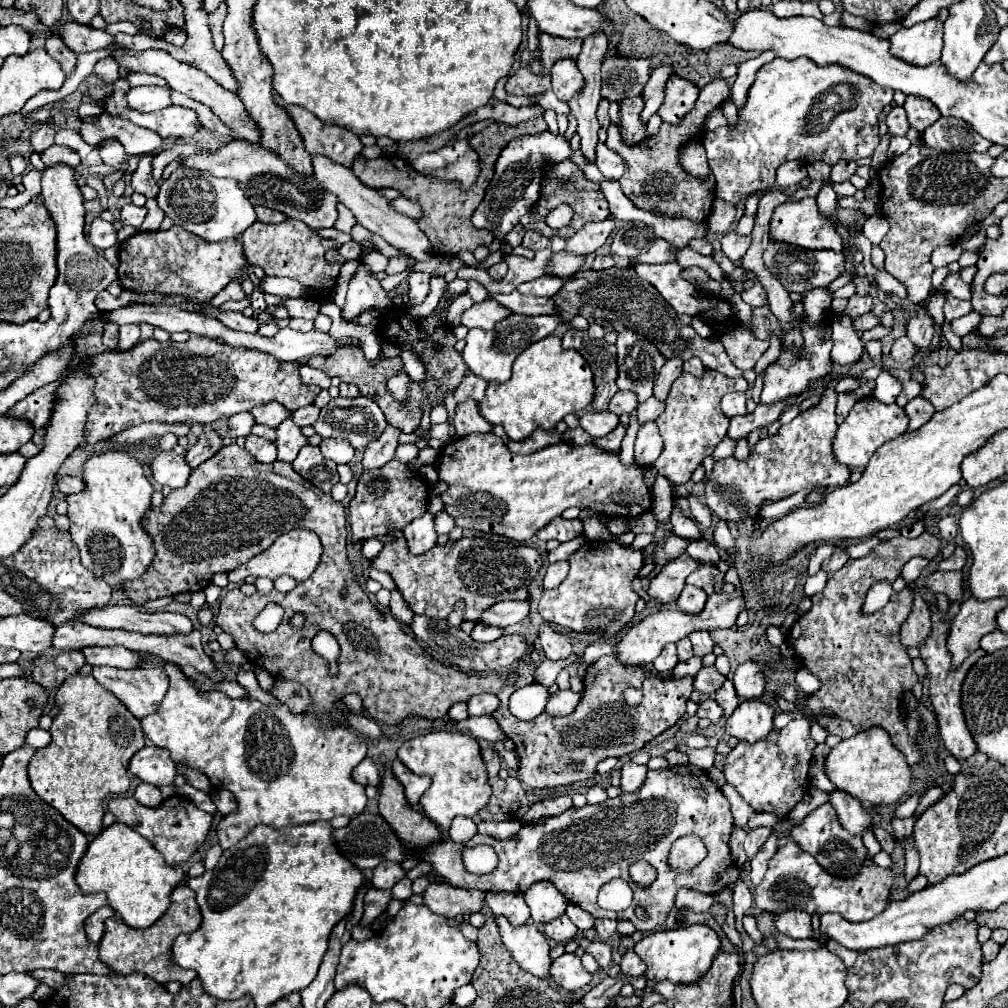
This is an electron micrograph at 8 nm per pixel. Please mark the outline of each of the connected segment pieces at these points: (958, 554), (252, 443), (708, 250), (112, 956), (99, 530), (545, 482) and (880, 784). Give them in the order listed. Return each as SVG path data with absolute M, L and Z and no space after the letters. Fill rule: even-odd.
M956 547L954 555L952 555L950 559L942 559L942 561L940 561L938 569L940 569L940 571L960 571L960 569L966 565L966 561L968 561L966 551L964 551L962 547Z
M248 435L246 437L246 449L256 457L260 463L274 463L276 461L276 445L264 437Z
M696 237L696 239L692 239L692 241L690 241L690 247L692 247L694 251L702 253L702 255L712 255L712 251L714 251L712 243L710 243L706 237Z
M178 885L172 891L172 905L166 911L164 917L160 917L152 927L148 929L132 929L128 927L122 920L110 917L106 921L106 931L104 937L98 945L100 949L100 961L104 961L108 967L112 967L116 973L120 975L128 975L128 973L146 973L148 977L152 977L158 983L168 983L168 981L180 981L182 985L190 983L196 977L196 971L186 971L182 967L178 967L172 961L172 943L180 933L190 933L196 931L200 927L202 915L200 915L200 907L194 899L194 891L186 885Z
M110 449L106 453L94 455L84 461L84 491L66 495L68 519L72 521L70 535L80 549L82 565L92 569L94 575L102 577L112 587L120 587L122 581L126 581L126 579L138 579L154 559L152 539L140 525L142 517L150 509L152 491L154 489L152 489L150 481L144 477L144 469L142 469L140 461L128 453Z
M484 433L450 441L446 445L446 453L440 453L440 459L440 481L446 481L450 485L450 489L442 495L442 501L446 503L446 513L456 519L456 525L462 529L492 531L516 541L528 541L568 507L588 507L600 515L604 513L634 519L646 513L652 505L650 489L644 483L644 471L648 467L640 467L636 463L624 465L620 463L618 453L604 453L604 449L592 443L568 445L560 441L548 449L540 449L540 453L516 457L514 453L508 453L504 439L496 437L494 433Z
M880 727L860 731L852 739L838 743L826 757L826 775L840 791L850 793L864 805L896 803L908 793L912 783L906 757L892 745L890 735Z

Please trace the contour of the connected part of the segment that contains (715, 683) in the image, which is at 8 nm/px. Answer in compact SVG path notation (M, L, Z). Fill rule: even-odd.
M702 667L694 677L694 689L700 693L714 693L724 685L726 677L716 671L716 667Z

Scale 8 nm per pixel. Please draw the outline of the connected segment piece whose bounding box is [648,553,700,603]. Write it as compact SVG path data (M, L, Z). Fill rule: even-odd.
M688 553L680 555L678 559L672 559L668 565L662 567L662 571L650 581L648 595L656 599L658 603L672 603L678 599L686 585L686 577L696 571L696 565L700 565L696 559L692 559Z

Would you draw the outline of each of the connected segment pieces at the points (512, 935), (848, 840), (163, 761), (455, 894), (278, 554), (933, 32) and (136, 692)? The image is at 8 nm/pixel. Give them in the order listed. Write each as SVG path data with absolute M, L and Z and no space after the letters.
M496 917L496 923L500 925L500 935L504 939L506 949L512 953L516 963L540 977L540 979L552 979L550 977L550 943L548 939L534 927L534 925L524 925L524 927L512 927L504 917Z
M824 803L822 807L814 809L800 825L796 825L792 829L792 839L806 851L810 853L826 871L830 871L832 875L838 877L850 877L854 873L858 873L858 869L862 867L864 859L868 857L868 851L862 843L862 837L850 835L838 821L836 811L832 809L830 803Z
M144 747L130 761L130 773L144 783L164 787L172 785L176 779L176 763L170 759L168 749L160 747Z
M444 881L430 883L428 889L424 891L424 905L448 919L458 919L480 911L484 907L484 899L486 899L484 891L456 889Z
M292 529L284 535L280 535L266 551L262 551L260 555L252 557L248 563L236 567L232 573L228 573L230 583L244 583L246 577L268 577L268 579L276 579L278 575L292 575L296 581L304 581L310 577L310 573L318 567L320 563L320 555L322 555L322 543L318 539L316 533L310 533L308 529Z
M938 17L916 23L908 29L902 27L892 35L892 53L912 65L930 65L932 61L940 59L944 47L942 35L942 21Z
M96 667L92 669L92 677L112 695L116 695L138 719L158 711L170 685L164 669L156 667L142 667L130 671Z

